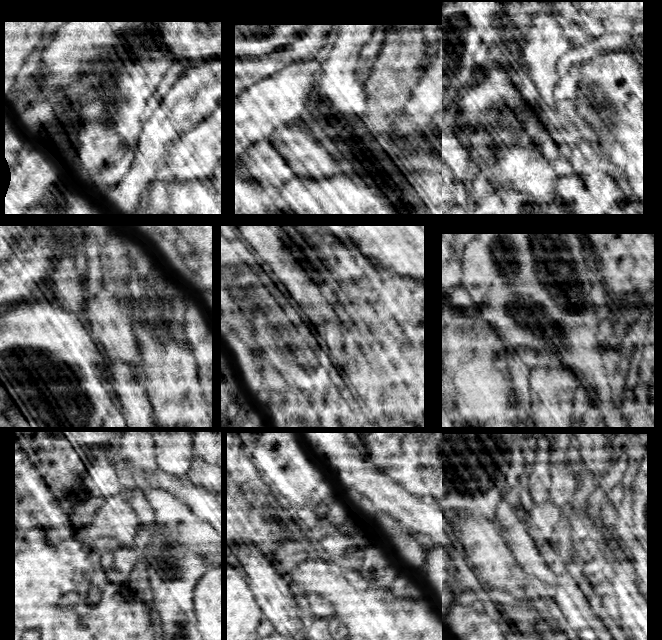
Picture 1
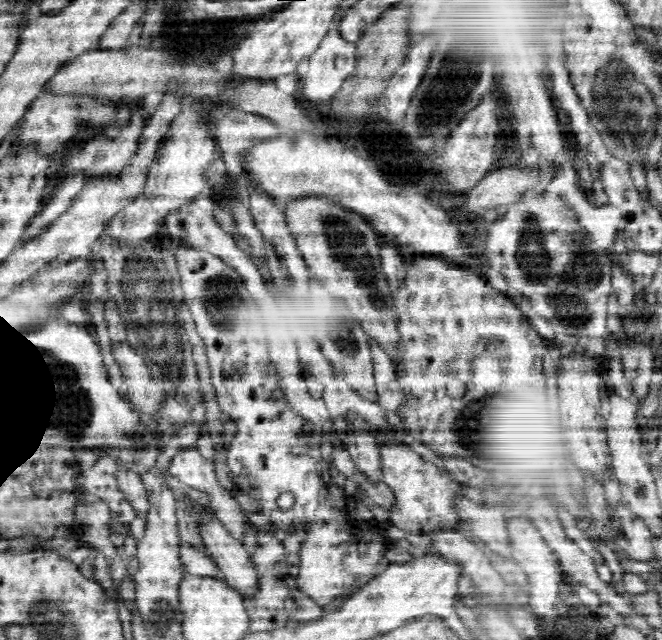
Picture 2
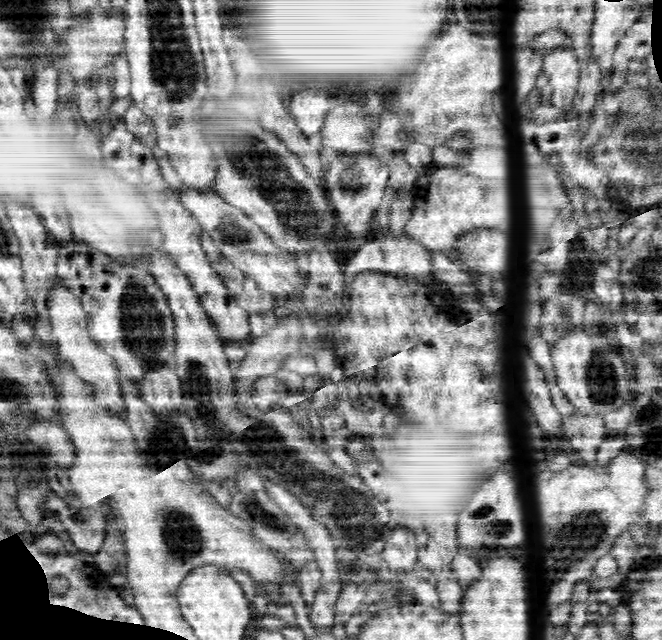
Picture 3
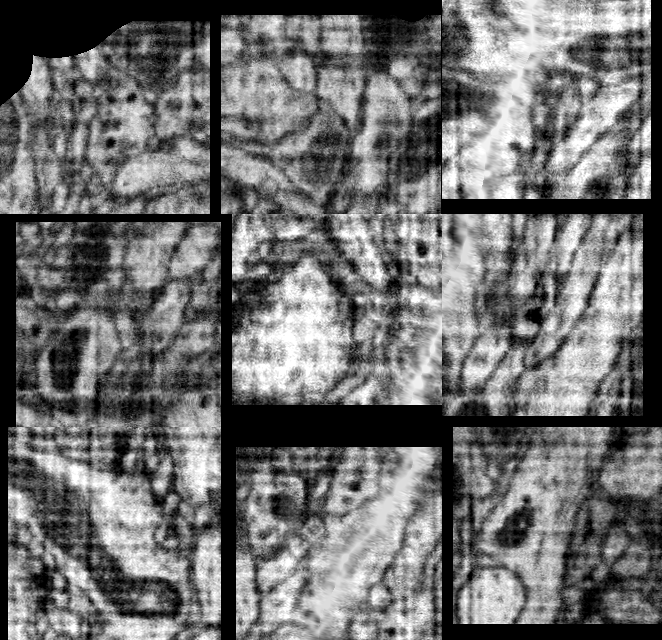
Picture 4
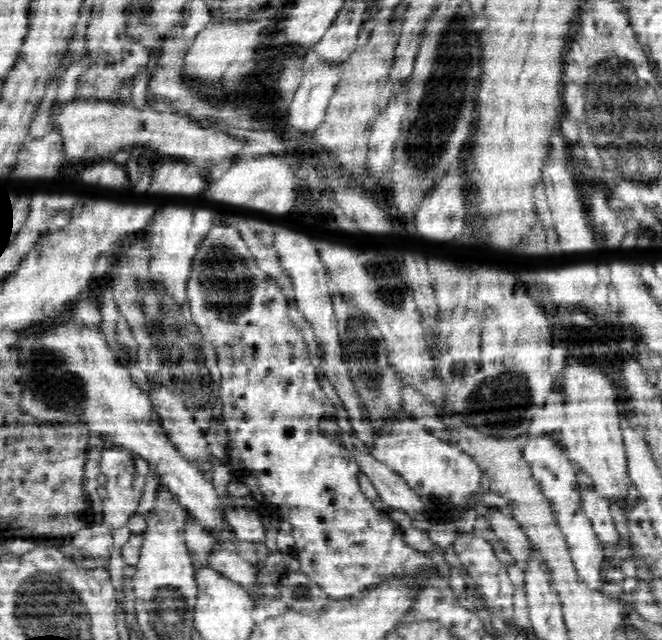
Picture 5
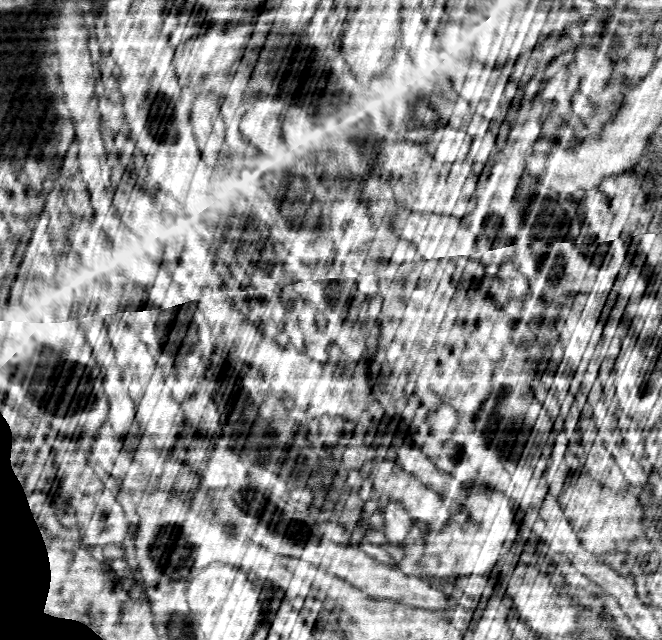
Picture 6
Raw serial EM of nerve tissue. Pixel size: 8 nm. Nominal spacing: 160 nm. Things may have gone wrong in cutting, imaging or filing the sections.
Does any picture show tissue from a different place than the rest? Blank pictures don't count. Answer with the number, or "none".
none

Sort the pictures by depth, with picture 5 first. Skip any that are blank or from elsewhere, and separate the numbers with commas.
5, 2, 1, 6, 3, 4

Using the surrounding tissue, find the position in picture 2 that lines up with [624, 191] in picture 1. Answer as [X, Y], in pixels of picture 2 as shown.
[649, 185]

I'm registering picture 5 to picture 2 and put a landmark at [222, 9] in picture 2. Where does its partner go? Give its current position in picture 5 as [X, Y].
[221, 27]

